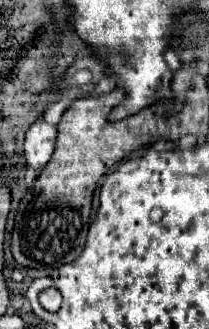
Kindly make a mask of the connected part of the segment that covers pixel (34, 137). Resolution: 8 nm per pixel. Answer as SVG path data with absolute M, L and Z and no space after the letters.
M38 116L36 122L28 128L24 142L26 162L36 170L36 174L40 174L40 170L52 158L54 142L56 142L56 126L44 122L44 116Z

